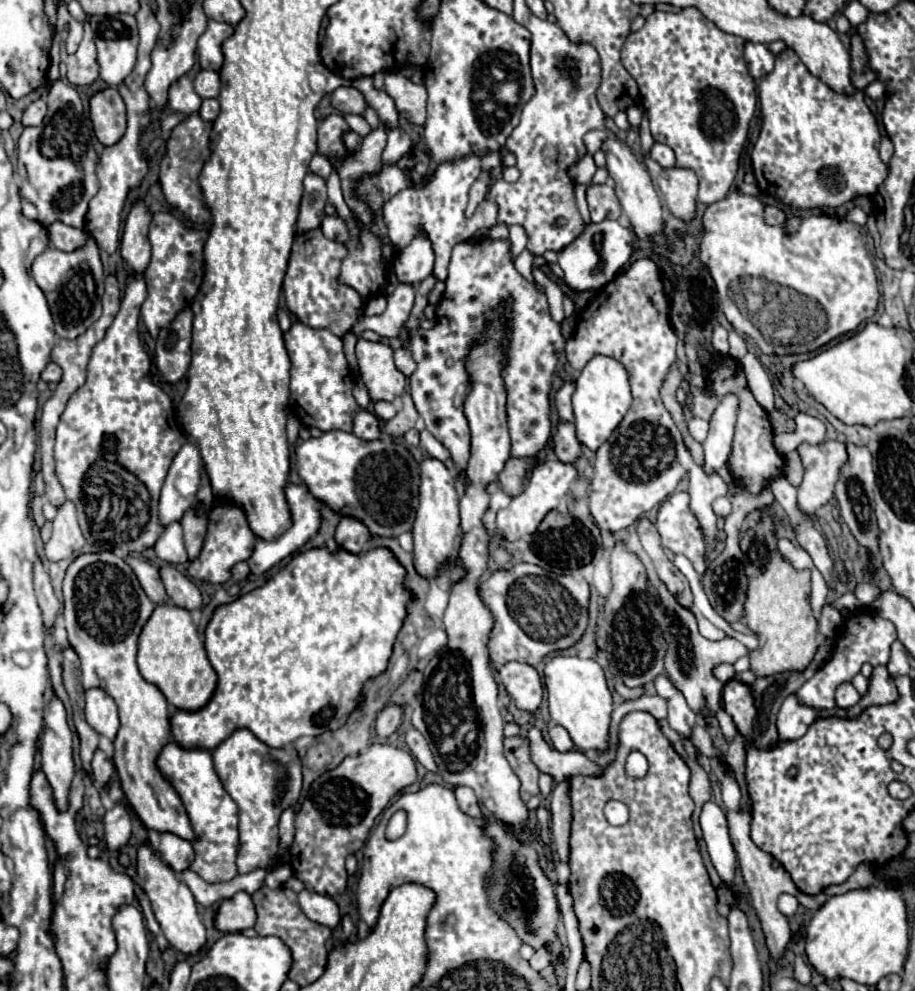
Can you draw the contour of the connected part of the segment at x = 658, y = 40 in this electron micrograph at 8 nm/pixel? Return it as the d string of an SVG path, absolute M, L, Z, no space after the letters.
M685 7L679 13L653 11L645 25L631 33L623 45L623 67L639 85L641 103L647 109L651 135L657 143L669 145L677 157L677 167L693 169L699 179L699 201L711 205L723 199L733 187L739 167L739 155L747 141L749 121L755 113L757 93L755 81L743 61L745 41L737 35L727 35L717 29L695 7Z

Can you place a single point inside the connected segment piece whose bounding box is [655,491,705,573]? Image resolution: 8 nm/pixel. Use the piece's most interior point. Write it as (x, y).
(680, 532)

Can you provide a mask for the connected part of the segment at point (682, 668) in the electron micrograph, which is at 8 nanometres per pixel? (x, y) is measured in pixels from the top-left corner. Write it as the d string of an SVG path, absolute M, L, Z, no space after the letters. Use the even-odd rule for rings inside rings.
M649 577L647 607L649 607L651 619L661 631L661 637L669 643L665 653L665 673L671 677L673 685L685 695L689 707L697 713L699 719L707 721L715 717L715 713L723 707L723 683L713 673L715 665L735 663L739 657L747 655L747 647L733 637L727 637L721 641L705 639L697 629L697 619L693 611L683 609L683 605L675 601L673 593L669 593L669 589L659 579Z

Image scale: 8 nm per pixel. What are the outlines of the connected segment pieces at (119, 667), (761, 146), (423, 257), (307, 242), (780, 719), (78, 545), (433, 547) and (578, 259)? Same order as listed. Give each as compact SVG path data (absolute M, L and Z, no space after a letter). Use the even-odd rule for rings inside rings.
M111 551L97 553L97 555L89 553L89 555L77 557L67 569L67 575L63 581L63 599L65 599L63 615L65 615L65 627L67 627L69 643L81 659L83 689L99 687L107 695L111 695L119 707L121 727L119 727L119 733L115 739L113 761L115 761L115 767L119 771L123 791L125 791L129 805L133 807L133 811L137 813L137 817L143 821L145 827L149 827L153 831L161 831L161 833L169 831L169 833L175 833L187 841L193 841L195 833L189 825L185 807L183 807L179 795L161 777L161 773L157 771L157 765L155 765L155 759L157 759L161 747L169 741L169 703L155 685L147 683L141 677L141 673L137 669L139 633L141 633L143 625L149 621L151 613L155 611L155 603L143 593L139 579L135 577L135 573L127 565L127 561L123 561L121 557L117 557Z
M793 49L775 57L775 69L759 81L761 133L751 151L753 171L761 191L777 195L795 209L839 207L857 195L873 195L887 179L889 167L879 157L879 129L873 113L863 101L863 93L837 93L819 77L811 75Z
M419 229L415 239L397 255L395 273L403 283L421 283L433 271L433 249L429 237Z
M321 229L301 233L293 241L289 267L283 281L283 293L291 315L303 321L307 327L327 329L337 337L343 337L347 331L351 331L363 311L363 297L349 285L339 283L343 257L347 257L347 245L323 237Z
M789 695L777 715L777 733L781 741L795 741L807 733L811 723L817 719L817 709L803 707L795 695Z
M65 501L59 507L57 517L53 521L53 535L45 543L45 559L47 561L73 559L83 547L85 547L85 537L77 523L75 505L71 501Z
M423 457L421 467L419 467L419 507L413 523L413 539L415 539L415 549L413 549L413 563L419 575L423 577L433 577L441 563L453 555L455 551L455 537L459 531L459 499L455 493L455 477L449 473L443 461L433 459L433 457Z
M607 219L601 223L589 223L585 231L563 251L559 251L559 267L565 273L565 283L575 289L575 291L585 291L585 289L599 289L607 285L619 269L629 261L633 253L633 233L623 227L619 221Z

